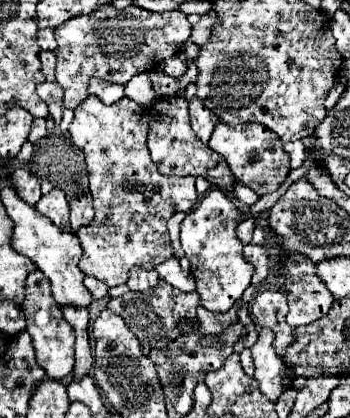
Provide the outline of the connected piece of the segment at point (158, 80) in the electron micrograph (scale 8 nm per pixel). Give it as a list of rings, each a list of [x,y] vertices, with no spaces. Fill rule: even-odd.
[[[189,59],[189,69],[187,73],[181,77],[181,79],[171,79],[169,75],[165,75],[163,71],[159,69],[151,69],[149,71],[149,77],[151,77],[151,85],[155,89],[155,93],[159,97],[171,97],[171,95],[177,95],[179,91],[185,91],[185,87],[197,79],[197,67],[195,63]]]

